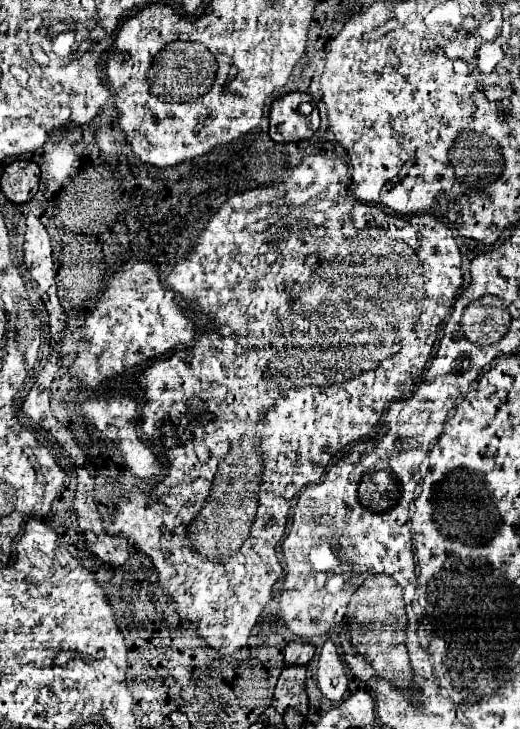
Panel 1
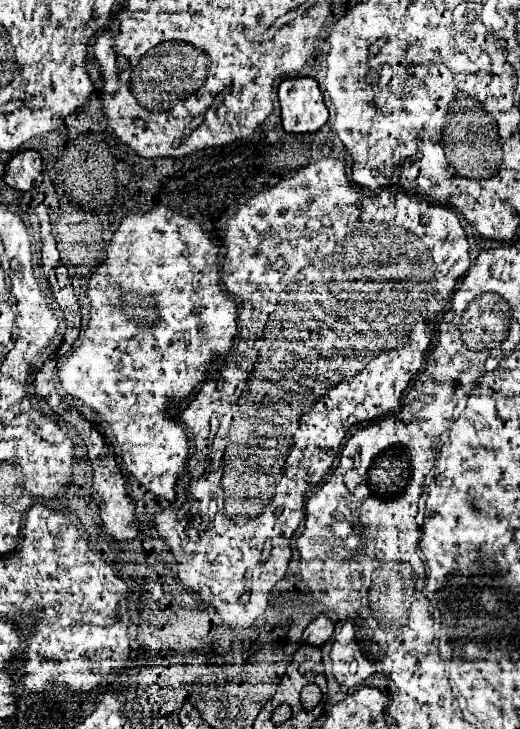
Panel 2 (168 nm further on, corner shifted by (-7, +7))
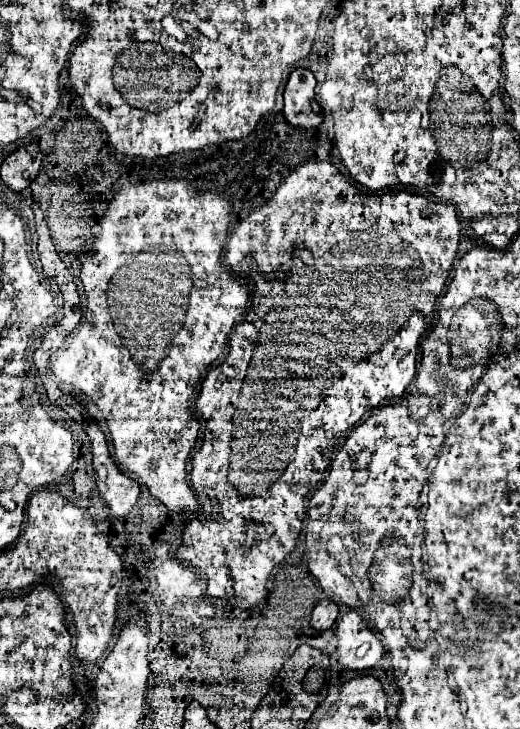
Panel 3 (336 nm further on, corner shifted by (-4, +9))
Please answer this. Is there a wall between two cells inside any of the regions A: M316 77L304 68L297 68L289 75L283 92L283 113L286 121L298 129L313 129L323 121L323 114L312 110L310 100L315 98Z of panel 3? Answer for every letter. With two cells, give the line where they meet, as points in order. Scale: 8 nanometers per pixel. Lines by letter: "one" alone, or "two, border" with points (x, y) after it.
A: one

